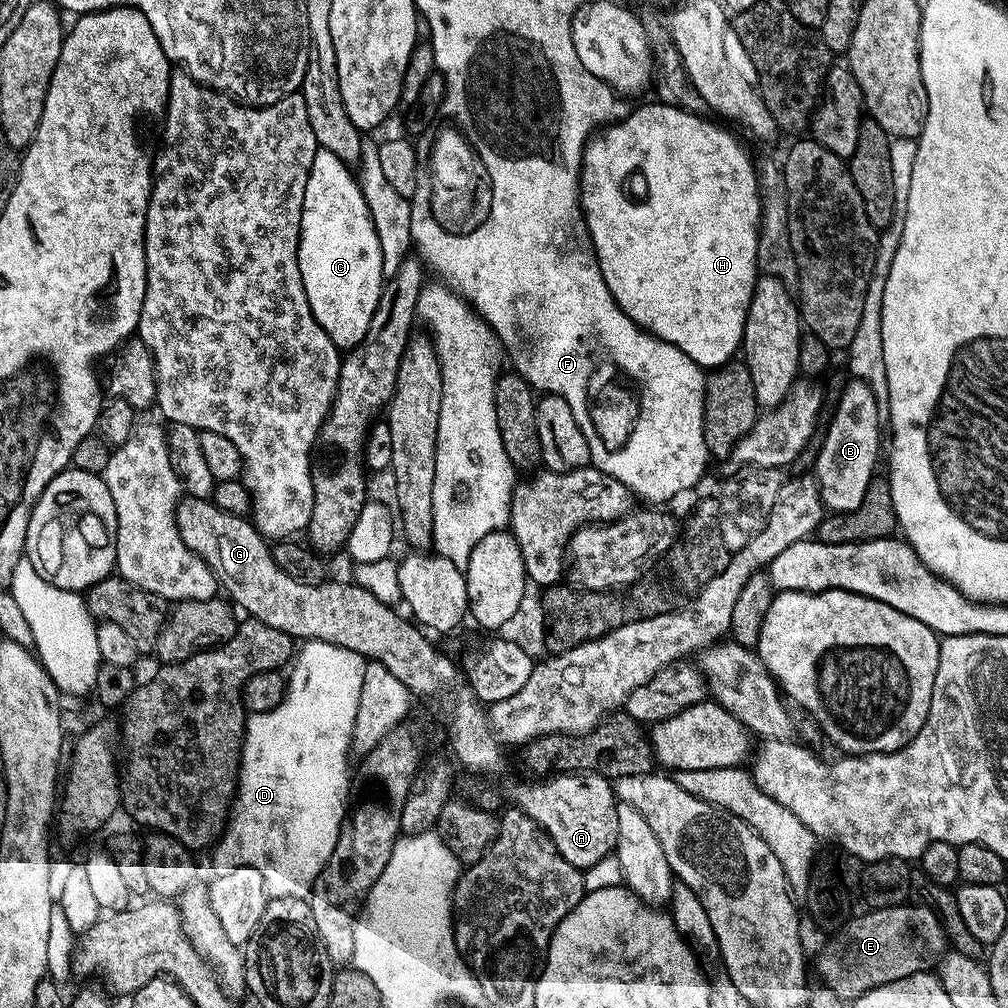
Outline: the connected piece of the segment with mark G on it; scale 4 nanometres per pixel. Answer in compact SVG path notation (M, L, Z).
M185 495L176 505L176 525L182 534L182 542L195 556L202 558L206 566L216 576L219 587L226 593L227 599L241 613L247 614L258 622L266 622L266 626L274 626L274 630L282 630L300 642L321 640L334 646L342 646L346 650L360 652L360 596L362 589L355 582L325 579L323 584L307 584L298 582L274 562L269 541L256 529L251 519L226 514L226 510L218 510L211 499L203 500L197 496Z

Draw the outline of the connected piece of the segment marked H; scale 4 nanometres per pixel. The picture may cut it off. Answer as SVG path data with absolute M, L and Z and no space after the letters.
M651 102L627 113L623 118L597 131L584 148L584 161L580 167L580 205L584 207L584 220L588 223L592 245L596 247L596 261L604 275L606 286L616 305L632 321L660 340L678 346L697 366L715 370L727 364L741 351L748 307L756 289L758 269L758 234L760 233L760 177L754 156L728 128L707 120L707 115L687 112L669 104Z

